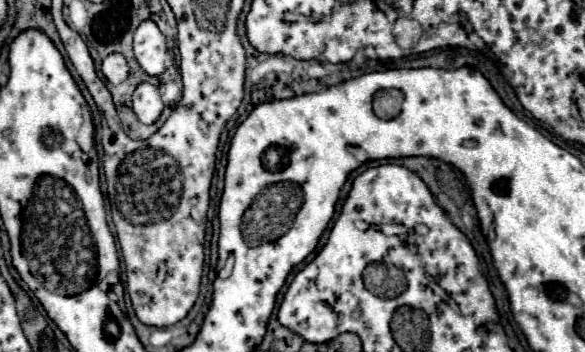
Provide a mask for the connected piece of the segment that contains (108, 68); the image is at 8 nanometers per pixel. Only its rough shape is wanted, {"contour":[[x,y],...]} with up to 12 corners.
{"contour":[[120,53],[102,61],[102,73],[112,85],[128,77]]}

